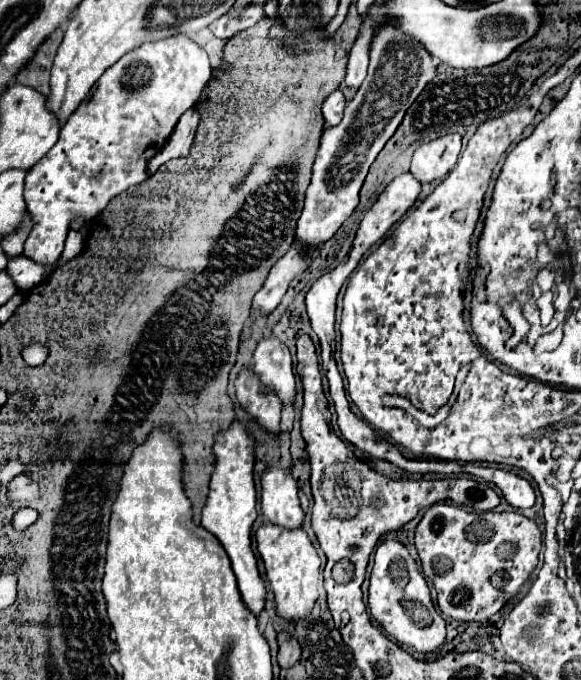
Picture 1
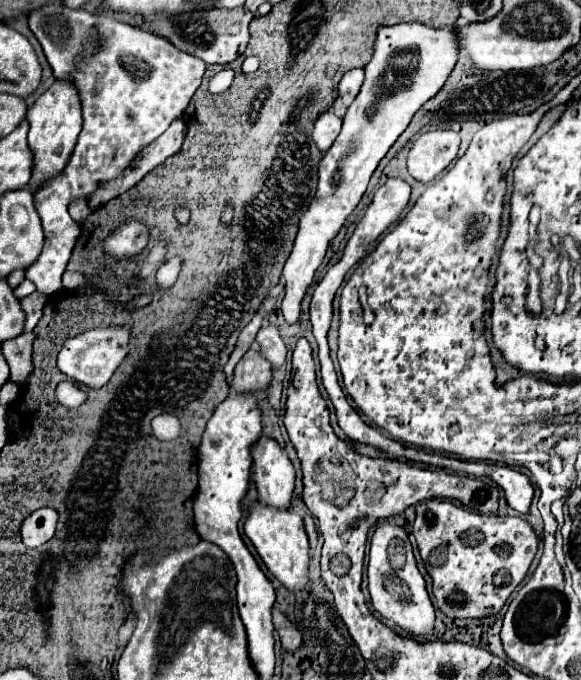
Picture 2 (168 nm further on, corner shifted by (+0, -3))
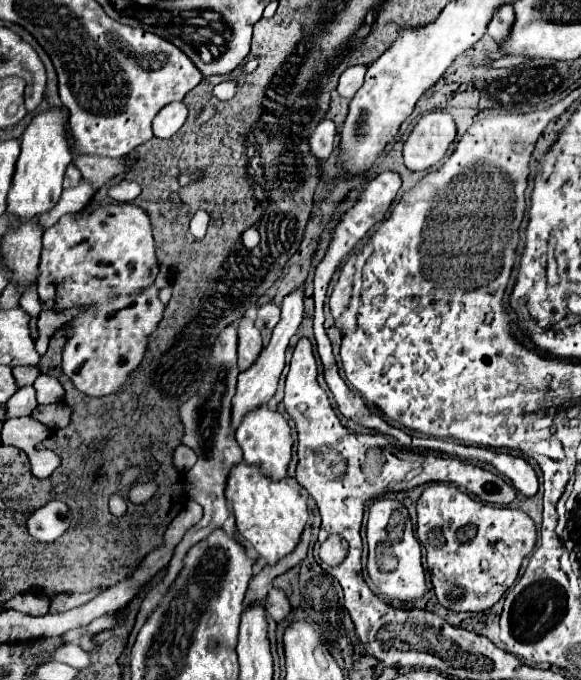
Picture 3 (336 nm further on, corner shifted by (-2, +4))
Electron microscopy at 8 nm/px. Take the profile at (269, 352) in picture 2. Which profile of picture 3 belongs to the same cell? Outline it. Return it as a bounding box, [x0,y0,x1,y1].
[256,303,280,329]

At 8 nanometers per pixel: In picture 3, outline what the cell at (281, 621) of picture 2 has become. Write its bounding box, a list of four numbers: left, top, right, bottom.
[266,589,290,621]

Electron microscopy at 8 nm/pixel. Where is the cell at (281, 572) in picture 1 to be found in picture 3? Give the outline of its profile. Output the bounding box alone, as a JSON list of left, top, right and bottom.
[226,463,308,565]

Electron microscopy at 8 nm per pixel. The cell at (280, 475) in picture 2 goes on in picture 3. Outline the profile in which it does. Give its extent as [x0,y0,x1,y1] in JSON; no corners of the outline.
[236,405,292,481]

